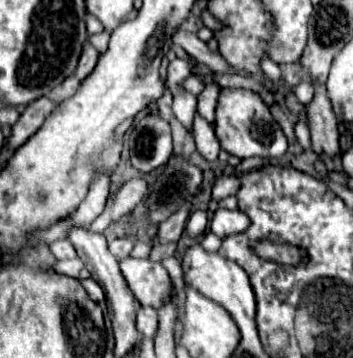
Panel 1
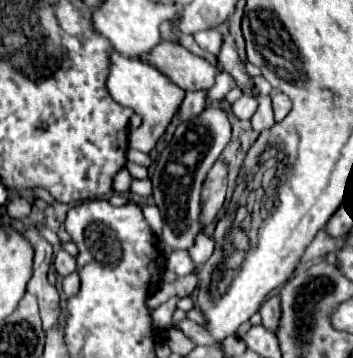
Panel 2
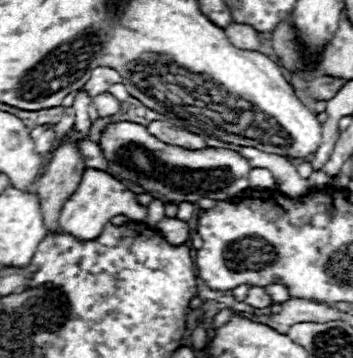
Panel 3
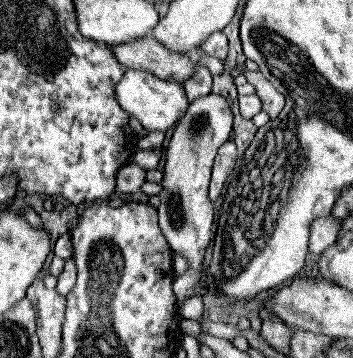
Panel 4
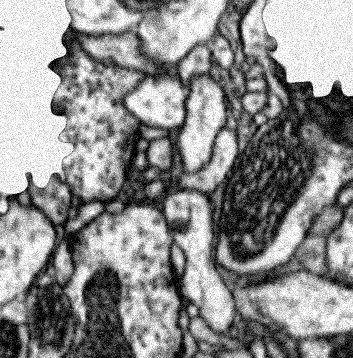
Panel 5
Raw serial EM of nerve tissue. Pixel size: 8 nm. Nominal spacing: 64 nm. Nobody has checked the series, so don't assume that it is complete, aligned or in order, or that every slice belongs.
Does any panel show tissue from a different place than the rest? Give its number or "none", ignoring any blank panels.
none

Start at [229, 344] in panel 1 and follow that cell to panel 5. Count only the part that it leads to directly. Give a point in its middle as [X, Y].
[89, 1]

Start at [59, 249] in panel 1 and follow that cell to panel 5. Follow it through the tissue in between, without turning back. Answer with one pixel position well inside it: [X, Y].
[273, 109]

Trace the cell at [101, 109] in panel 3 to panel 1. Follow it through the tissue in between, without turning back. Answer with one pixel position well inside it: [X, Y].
[120, 247]

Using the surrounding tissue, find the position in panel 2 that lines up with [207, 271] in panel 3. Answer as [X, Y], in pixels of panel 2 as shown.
[86, 213]

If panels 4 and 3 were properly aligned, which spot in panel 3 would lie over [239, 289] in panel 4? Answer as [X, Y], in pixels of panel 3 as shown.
[289, 121]

